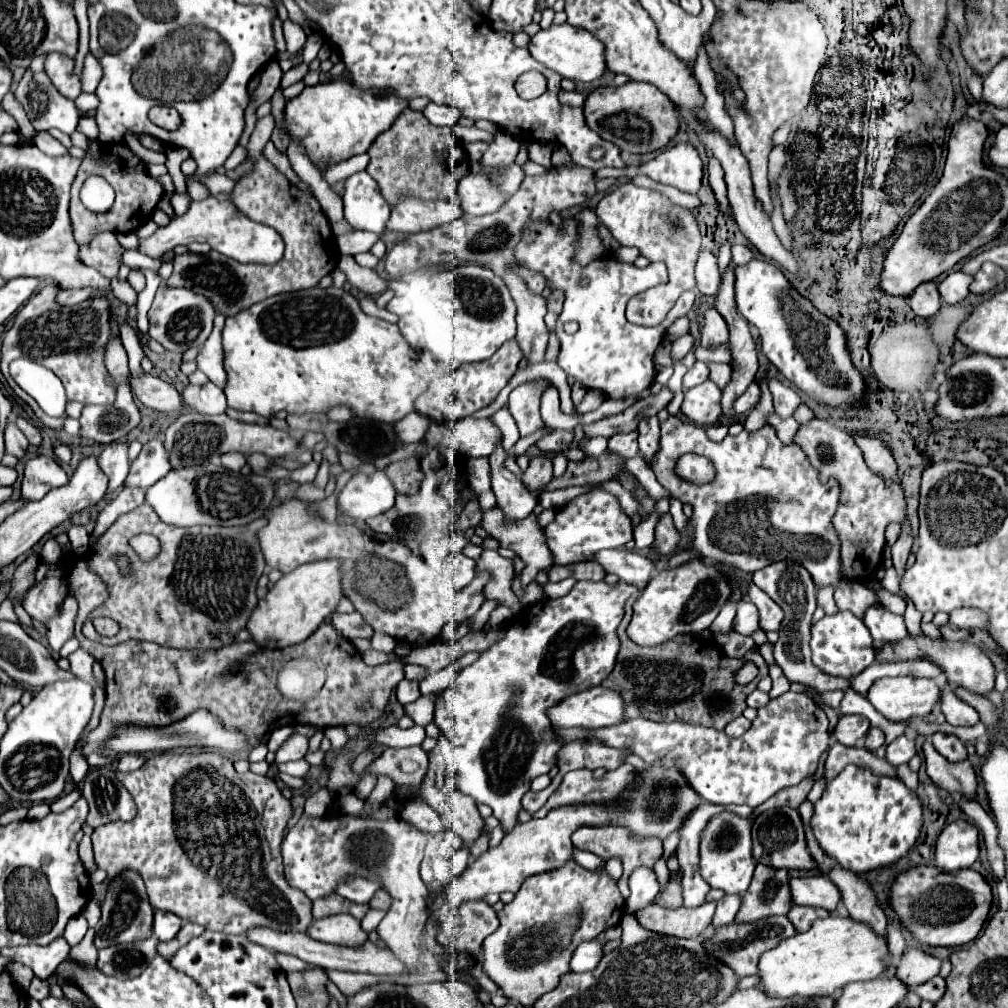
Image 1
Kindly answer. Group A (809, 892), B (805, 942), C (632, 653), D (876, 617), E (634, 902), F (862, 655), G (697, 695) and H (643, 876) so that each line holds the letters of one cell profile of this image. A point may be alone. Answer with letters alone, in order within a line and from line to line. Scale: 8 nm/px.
A
B
C G
D
E H
F

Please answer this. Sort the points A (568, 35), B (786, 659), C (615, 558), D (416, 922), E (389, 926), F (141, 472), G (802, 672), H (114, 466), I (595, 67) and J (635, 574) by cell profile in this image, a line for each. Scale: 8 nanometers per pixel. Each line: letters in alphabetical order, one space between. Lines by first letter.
A I
B G
C J
D E
F
H

